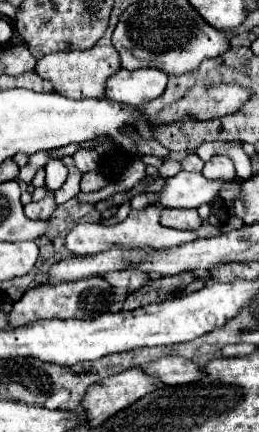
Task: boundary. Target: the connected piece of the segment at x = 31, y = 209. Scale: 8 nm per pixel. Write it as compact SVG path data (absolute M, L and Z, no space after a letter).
M49 191L45 199L37 201L37 203L27 203L25 207L25 215L33 221L47 221L55 215L55 209L57 209L57 203L55 203L54 192Z

